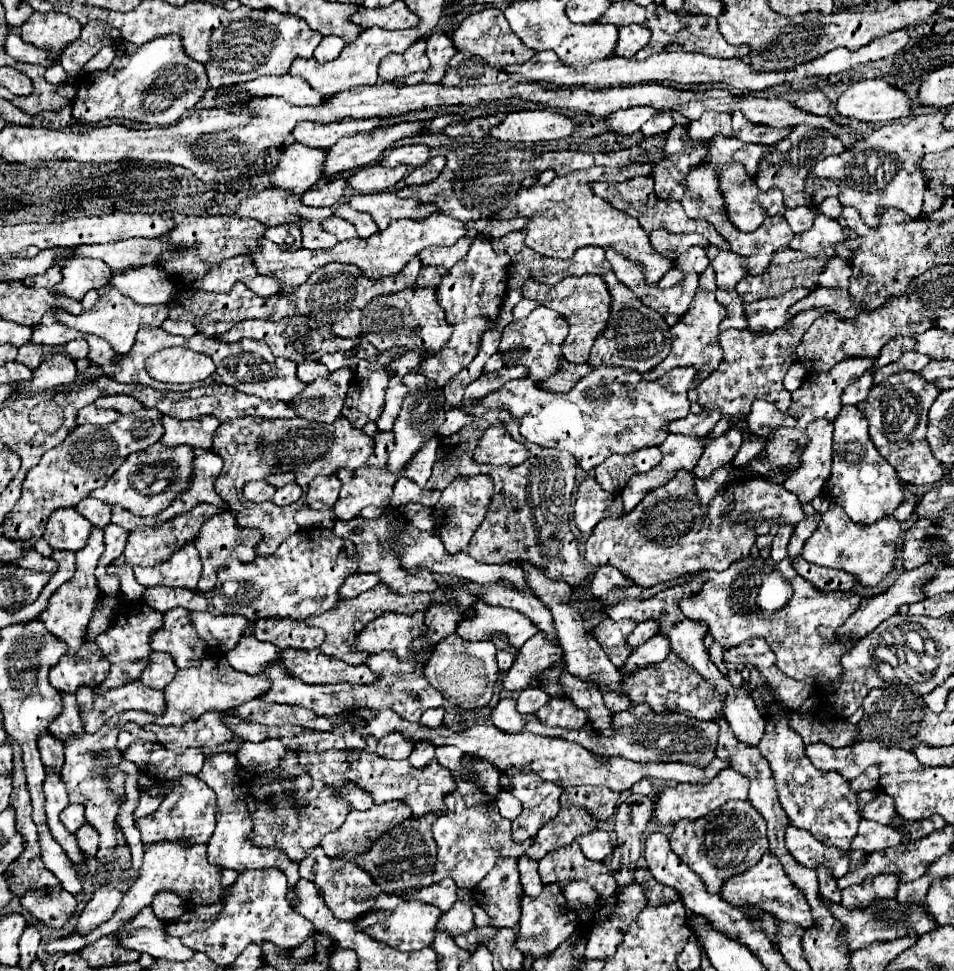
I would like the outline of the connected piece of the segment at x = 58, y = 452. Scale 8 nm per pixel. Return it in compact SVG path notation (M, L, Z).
M143 408L133 416L121 416L117 422L107 426L77 426L61 446L51 448L39 460L39 464L27 472L21 500L15 504L15 510L9 512L9 518L3 524L5 536L9 536L9 540L21 542L41 538L45 524L55 510L75 508L95 488L101 488L129 454L141 452L155 444L161 438L159 420L161 412Z

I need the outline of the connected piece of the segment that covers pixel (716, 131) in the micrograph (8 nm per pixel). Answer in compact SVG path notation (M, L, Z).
M705 112L705 116L689 124L687 134L693 136L693 140L701 140L701 142L705 140L709 142L713 136L733 136L731 116L719 112Z

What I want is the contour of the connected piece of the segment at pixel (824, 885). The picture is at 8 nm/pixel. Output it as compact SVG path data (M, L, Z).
M817 868L817 876L819 876L819 896L829 900L829 902L839 904L841 902L841 892L839 892L833 876L829 876L829 872L825 872L825 868Z

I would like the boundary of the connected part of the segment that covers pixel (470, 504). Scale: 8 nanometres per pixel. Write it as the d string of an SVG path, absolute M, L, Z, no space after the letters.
M473 476L473 478L461 478L455 480L453 484L449 484L445 488L445 492L441 494L441 500L435 506L435 514L437 514L437 532L445 544L445 550L449 554L457 554L467 550L471 536L475 534L475 530L481 526L481 522L485 520L487 514L487 506L493 498L493 480L489 480L489 476Z

